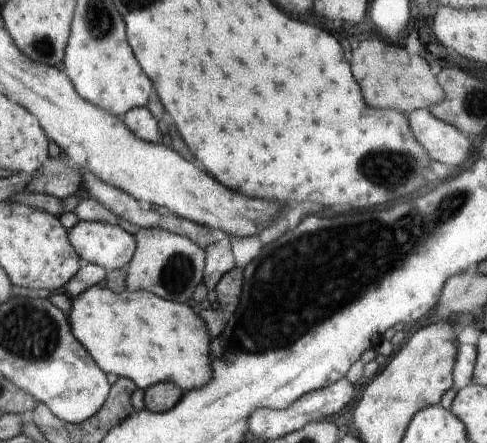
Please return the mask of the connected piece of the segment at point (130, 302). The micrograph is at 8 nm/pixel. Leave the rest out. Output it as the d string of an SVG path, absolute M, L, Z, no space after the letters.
M92 285L78 297L71 298L70 313L67 315L72 335L88 351L94 363L106 373L114 373L118 377L131 379L136 388L147 390L158 383L174 383L188 392L190 389L200 389L212 379L210 367L210 335L206 323L192 309L194 304L172 303L156 297L147 291L130 291L114 293L111 289Z

